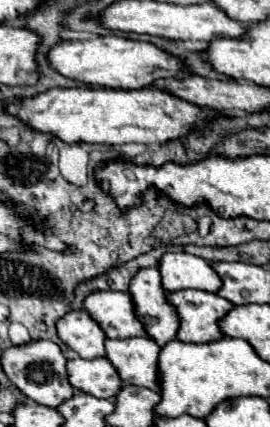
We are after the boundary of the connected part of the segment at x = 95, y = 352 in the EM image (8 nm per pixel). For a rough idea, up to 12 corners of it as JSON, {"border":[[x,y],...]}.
{"border":[[84,310],[58,318],[58,338],[80,358],[106,356],[106,334]]}

